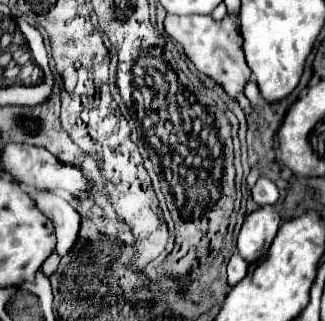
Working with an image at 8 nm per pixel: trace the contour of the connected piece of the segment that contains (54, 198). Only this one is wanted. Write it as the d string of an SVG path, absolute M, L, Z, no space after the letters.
M37 191L31 193L31 199L37 203L37 209L53 221L57 237L57 253L63 257L75 243L79 231L79 213L69 201L59 197L55 191Z

